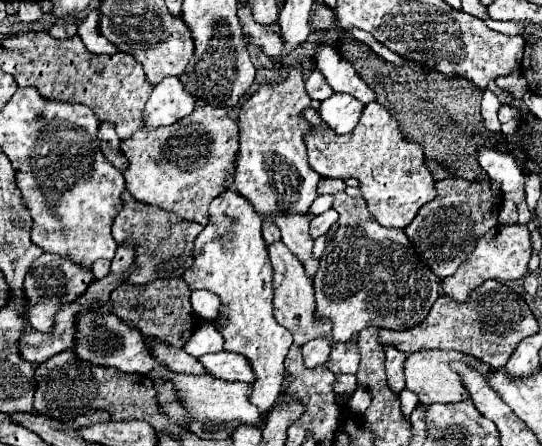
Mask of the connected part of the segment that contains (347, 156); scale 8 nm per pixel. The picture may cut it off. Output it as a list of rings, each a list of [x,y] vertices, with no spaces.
[[[378,102],[366,104],[358,126],[346,136],[338,136],[334,130],[330,130],[326,126],[326,122],[320,118],[318,110],[314,110],[314,108],[306,110],[306,114],[304,114],[306,120],[308,120],[308,112],[310,112],[310,122],[314,126],[312,134],[306,136],[310,166],[324,178],[352,178],[352,176],[356,176],[362,182],[362,196],[366,196],[368,210],[382,226],[406,228],[412,222],[412,218],[416,216],[416,212],[420,210],[420,206],[424,206],[426,202],[436,198],[436,188],[434,188],[436,182],[434,182],[430,170],[426,168],[426,162],[424,162],[426,156],[424,156],[422,144],[412,142],[402,134],[400,122],[390,114],[390,110],[386,110],[386,106],[382,106]]]

